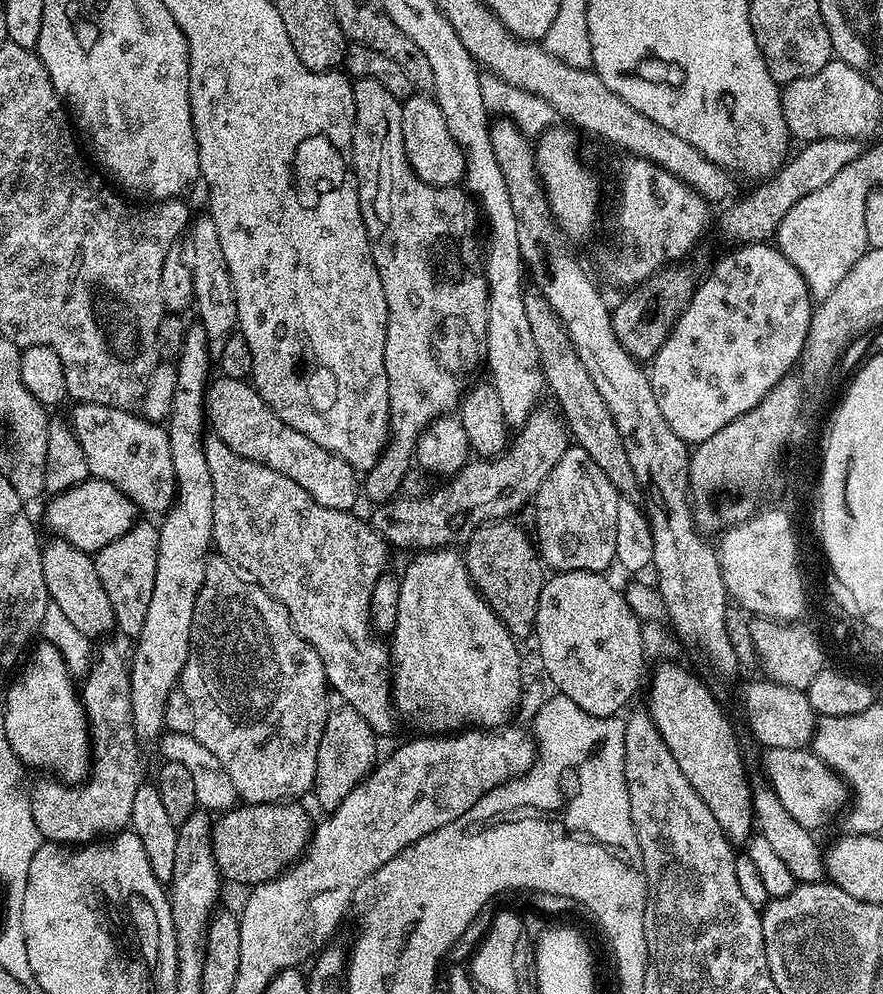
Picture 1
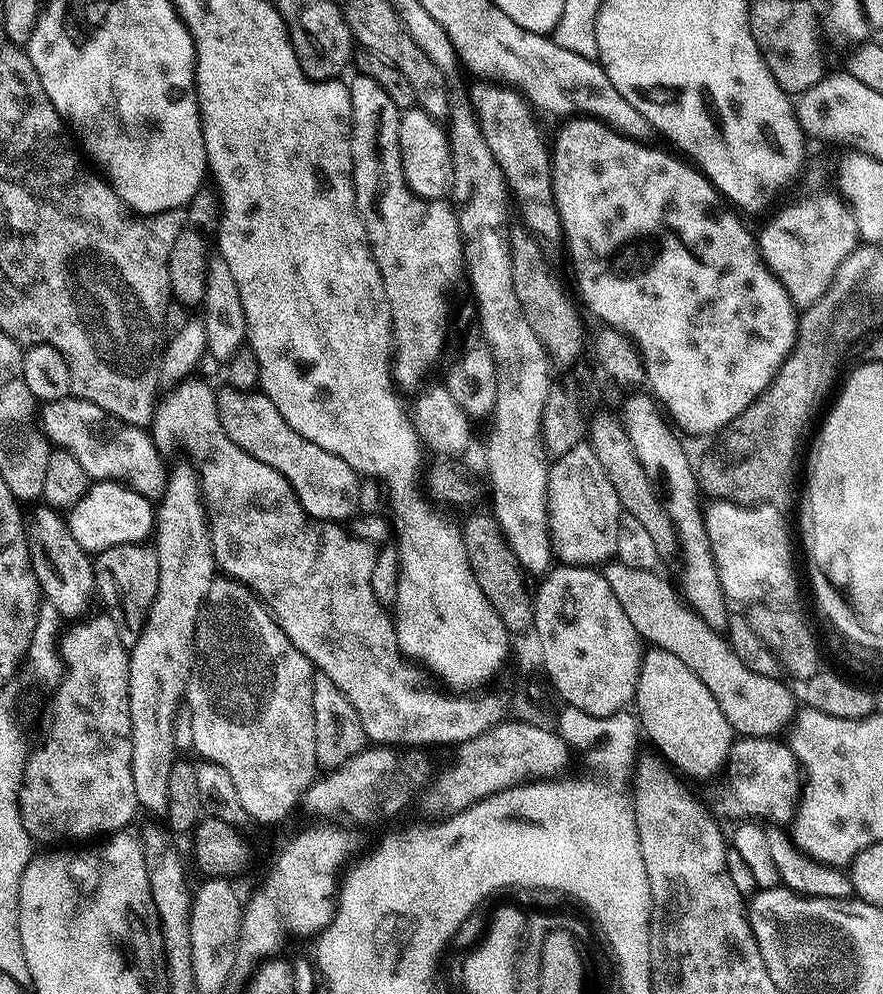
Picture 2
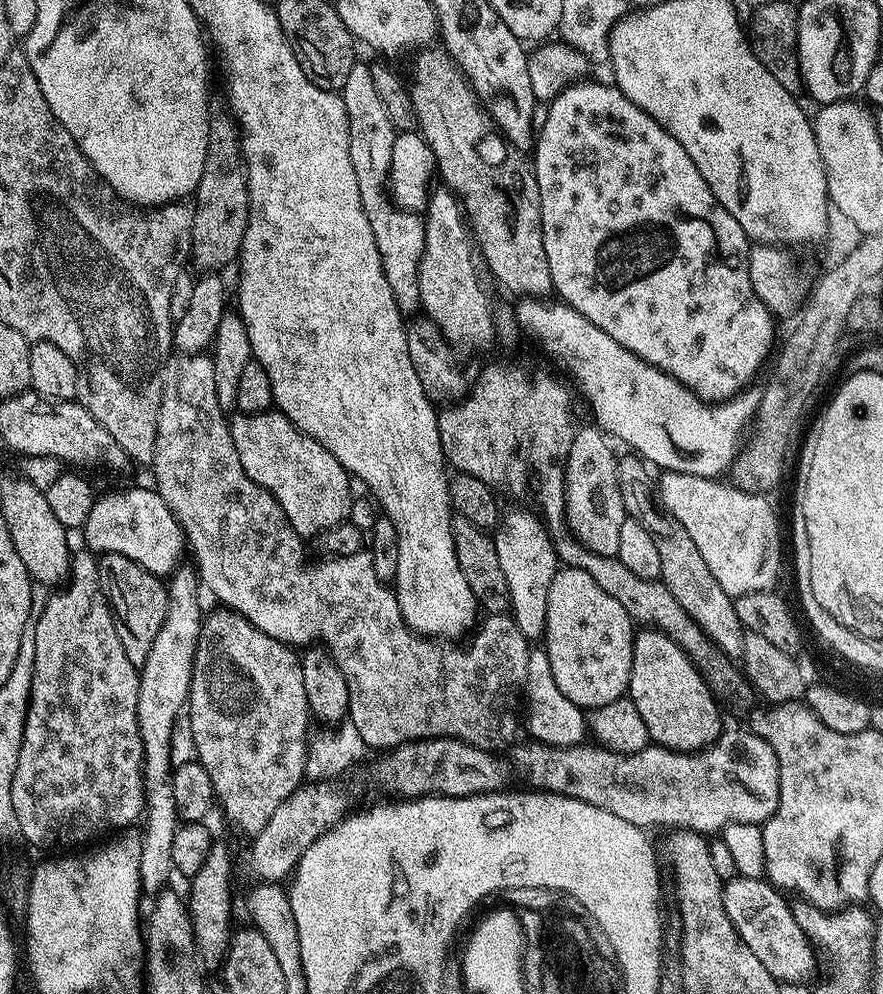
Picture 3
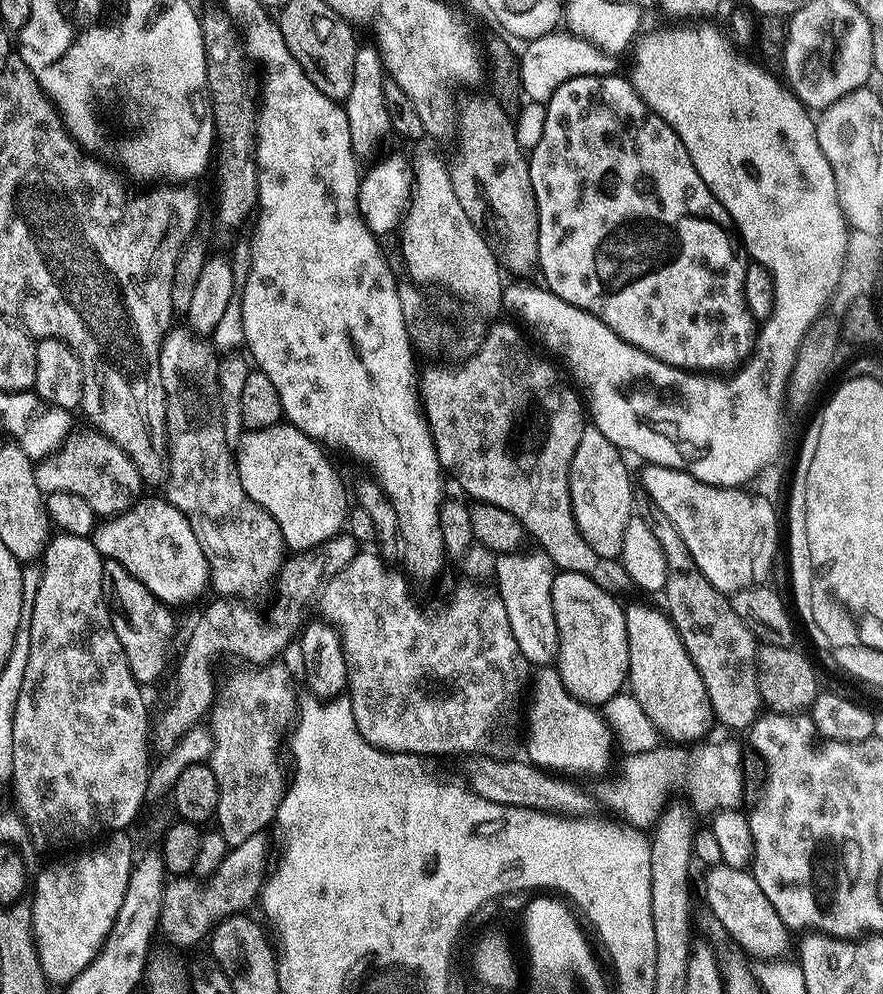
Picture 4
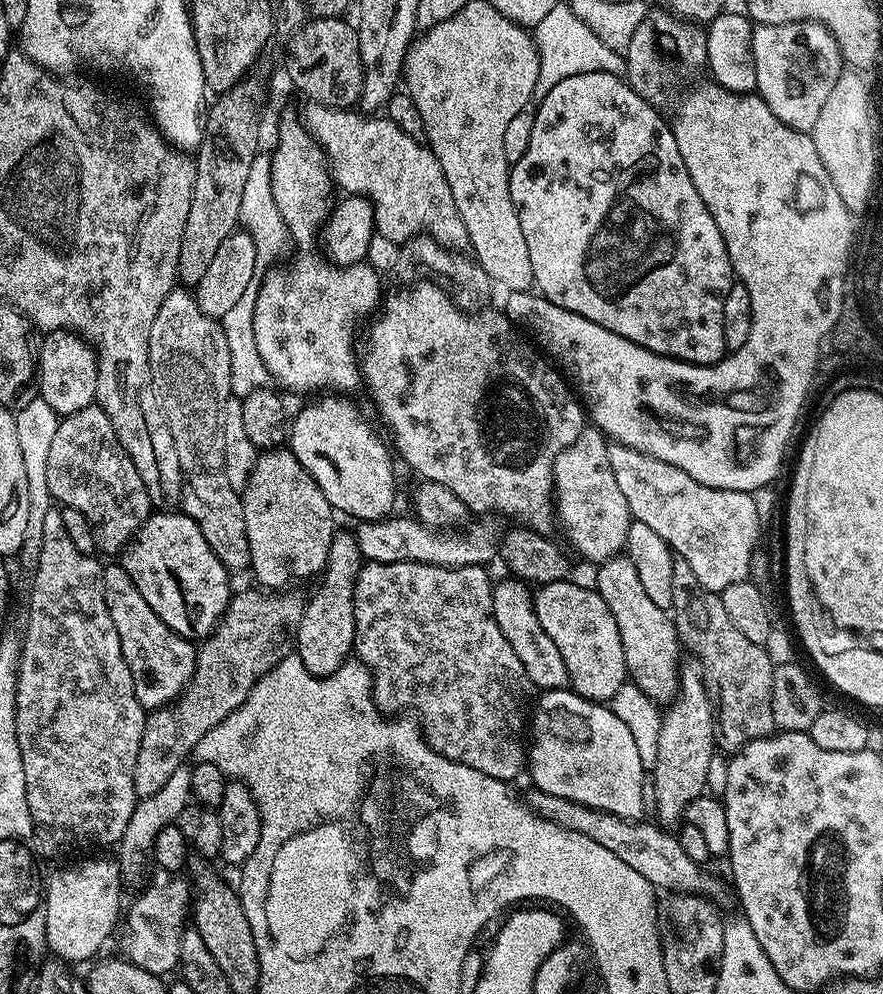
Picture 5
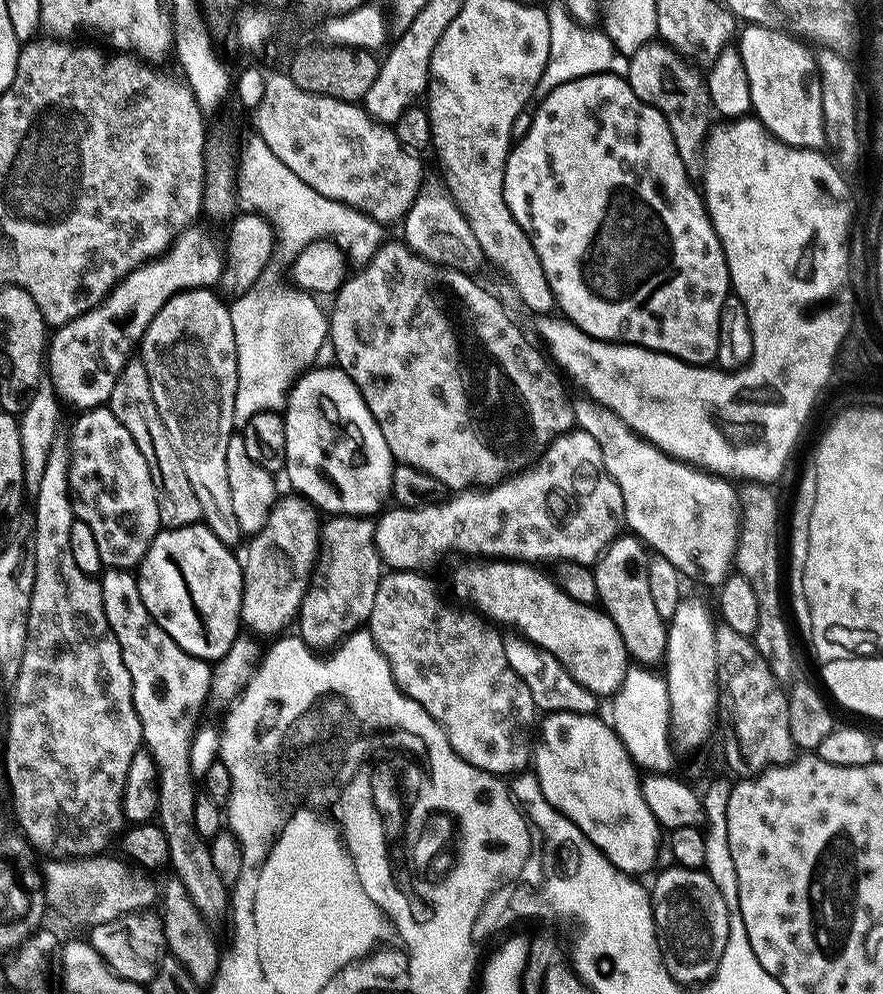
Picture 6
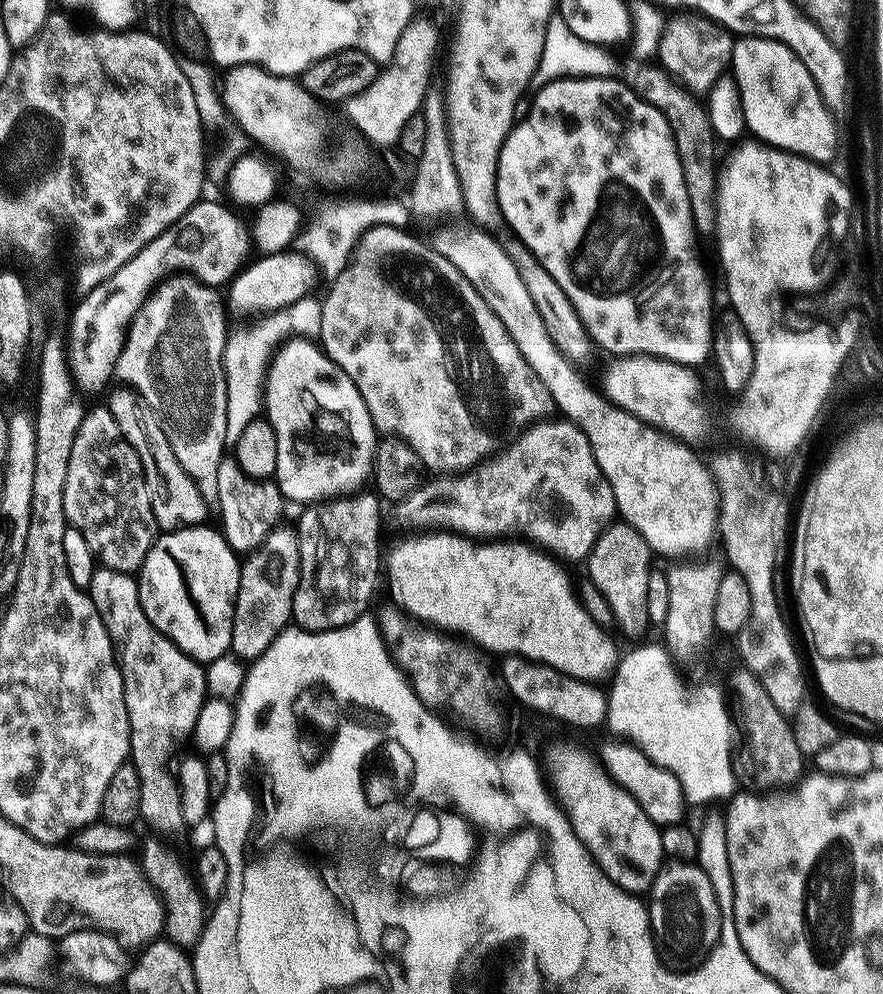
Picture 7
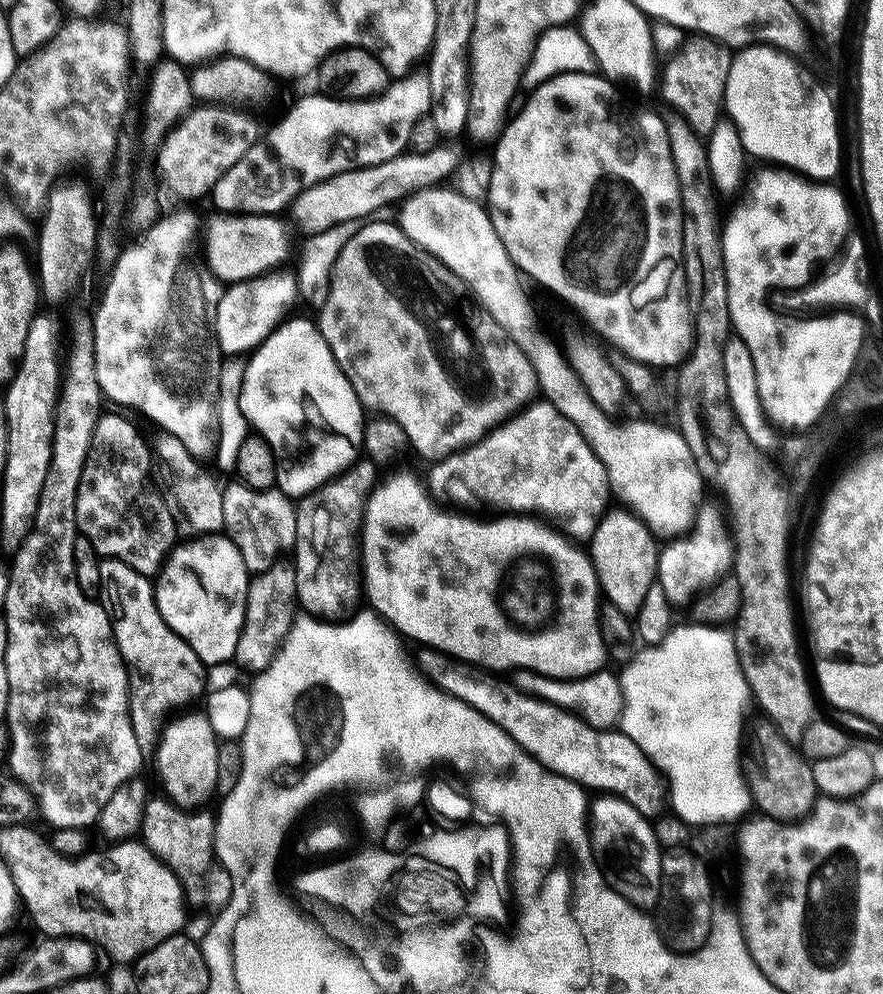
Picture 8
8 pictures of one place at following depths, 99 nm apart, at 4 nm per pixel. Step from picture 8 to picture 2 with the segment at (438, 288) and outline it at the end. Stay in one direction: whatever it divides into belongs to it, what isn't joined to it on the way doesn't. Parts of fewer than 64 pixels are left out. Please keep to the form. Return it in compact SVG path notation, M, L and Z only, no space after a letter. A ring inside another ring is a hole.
M619 562L605 563L602 571L626 618L630 618L634 630L638 630L641 641L653 648L666 650L674 654L674 658L686 662L686 666L690 666L690 670L702 678L702 686L714 694L718 710L726 714L726 722L730 722L737 737L775 737L789 727L798 711L798 700L796 704L791 690L781 679L754 674L754 670L750 670L750 666L746 666L742 658L734 654L727 639L690 607L677 585L675 588L666 577L659 576L659 571L638 570Z

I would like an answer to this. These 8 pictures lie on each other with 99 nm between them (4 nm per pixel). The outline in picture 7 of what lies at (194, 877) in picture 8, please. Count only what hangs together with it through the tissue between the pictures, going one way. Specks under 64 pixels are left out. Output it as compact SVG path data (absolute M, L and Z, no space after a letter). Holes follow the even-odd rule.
M152 838L144 848L144 860L142 867L144 877L160 895L160 901L164 903L164 931L163 935L179 948L192 950L200 944L204 937L204 925L206 923L206 911L204 912L205 897L198 887L197 881L188 873L186 865L180 861L176 852L167 848L165 841L160 838Z

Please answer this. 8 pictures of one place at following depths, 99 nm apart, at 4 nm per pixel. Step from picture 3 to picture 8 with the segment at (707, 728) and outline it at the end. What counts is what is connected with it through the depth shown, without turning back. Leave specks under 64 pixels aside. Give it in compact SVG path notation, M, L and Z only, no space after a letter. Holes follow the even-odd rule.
M619 511L605 512L598 522L590 541L590 555L603 599L618 606L618 610L632 618L642 606L646 590L650 590L650 586L657 583L656 567L660 548L652 529L646 527L635 512Z

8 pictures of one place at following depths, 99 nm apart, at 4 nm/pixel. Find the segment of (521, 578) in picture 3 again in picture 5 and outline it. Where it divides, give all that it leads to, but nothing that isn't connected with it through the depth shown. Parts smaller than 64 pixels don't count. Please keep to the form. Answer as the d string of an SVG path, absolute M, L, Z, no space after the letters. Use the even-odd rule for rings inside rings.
M497 579L492 589L494 618L506 642L514 646L514 654L518 654L518 659L526 670L529 685L536 690L569 687L566 662L562 662L562 654L558 654L558 646L554 646L546 630L542 630L542 622L538 622L533 589L523 580L507 579Z

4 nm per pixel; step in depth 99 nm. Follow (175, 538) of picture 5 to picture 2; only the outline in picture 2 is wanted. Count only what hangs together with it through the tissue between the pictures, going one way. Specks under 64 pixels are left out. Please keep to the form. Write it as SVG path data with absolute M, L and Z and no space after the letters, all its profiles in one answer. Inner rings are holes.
M114 480L93 483L82 502L67 513L66 519L70 534L74 534L74 542L78 542L78 546L89 554L101 552L110 546L143 544L153 535L156 527L153 501Z

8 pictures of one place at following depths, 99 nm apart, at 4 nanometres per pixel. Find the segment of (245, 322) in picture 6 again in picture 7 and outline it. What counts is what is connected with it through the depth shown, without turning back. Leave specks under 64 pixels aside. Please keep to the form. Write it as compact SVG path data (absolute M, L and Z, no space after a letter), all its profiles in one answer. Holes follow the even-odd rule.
M315 295L303 296L285 308L279 308L271 314L259 317L257 324L249 328L240 328L229 335L224 347L224 373L226 374L226 438L235 442L242 438L242 430L250 426L252 420L261 415L264 402L266 377L272 363L274 353L289 338L316 338L320 335L322 326L322 303L315 300Z

